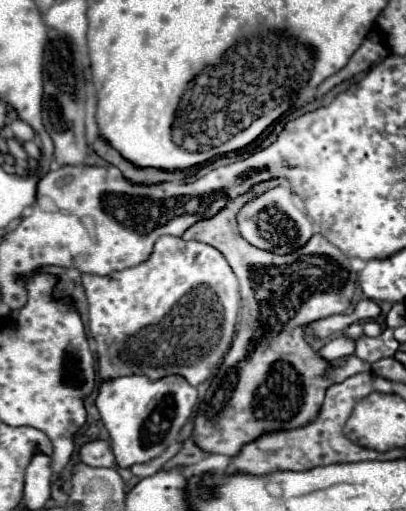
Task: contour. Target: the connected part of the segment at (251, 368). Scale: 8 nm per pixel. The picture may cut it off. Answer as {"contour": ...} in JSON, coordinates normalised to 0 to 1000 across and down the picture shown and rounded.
{"contour":[[[569,397],[530,425],[490,432],[456,452],[456,472],[475,468],[534,483],[534,491],[544,491],[544,499],[554,499],[554,507],[564,511],[594,558],[599,605],[594,605],[589,648],[530,742],[520,746],[475,824],[480,871],[505,886],[534,886],[559,894],[584,894],[594,875],[603,875],[603,867],[623,867],[648,851],[756,836],[761,828],[771,828],[771,820],[781,820],[791,804],[791,789],[800,785],[800,765],[820,750],[845,750],[850,742],[914,722],[909,710],[889,706],[874,695],[855,699],[845,714],[820,718],[805,703],[791,703],[791,695],[781,695],[781,687],[756,671],[751,640],[761,640],[761,632],[781,624],[800,624],[810,616],[850,613],[855,601],[865,597],[879,534],[865,526],[865,515],[840,495],[840,487],[810,476],[796,460],[771,460],[751,483],[712,499],[677,499],[663,491],[643,491],[594,464],[579,421],[584,417]]]}

